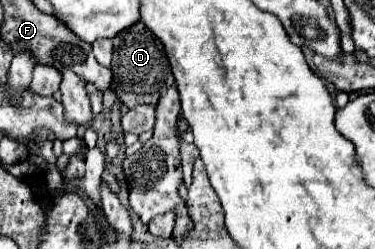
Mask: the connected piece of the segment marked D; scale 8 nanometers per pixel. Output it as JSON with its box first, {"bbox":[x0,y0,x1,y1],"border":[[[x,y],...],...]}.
{"bbox":[110,21,174,109],"border":[[[136,21],[114,37],[114,57],[110,69],[114,75],[114,91],[128,109],[138,103],[156,103],[162,93],[166,93],[166,89],[174,85],[164,47],[160,45],[160,39],[142,21]]]}

